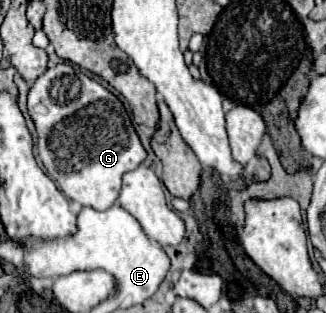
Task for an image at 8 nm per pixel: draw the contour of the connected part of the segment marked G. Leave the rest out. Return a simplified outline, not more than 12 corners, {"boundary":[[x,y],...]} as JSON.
{"boundary":[[72,64],[30,88],[38,156],[82,206],[146,160],[124,104]]}

